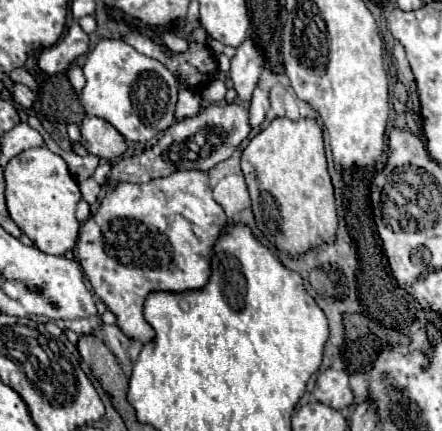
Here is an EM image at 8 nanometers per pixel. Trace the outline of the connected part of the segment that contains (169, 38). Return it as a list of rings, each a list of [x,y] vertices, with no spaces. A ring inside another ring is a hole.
[[[162,32],[160,36],[162,36],[162,42],[164,42],[170,50],[174,50],[174,52],[186,50],[186,40],[184,40],[184,38],[180,38],[180,36],[172,34],[172,32]]]

